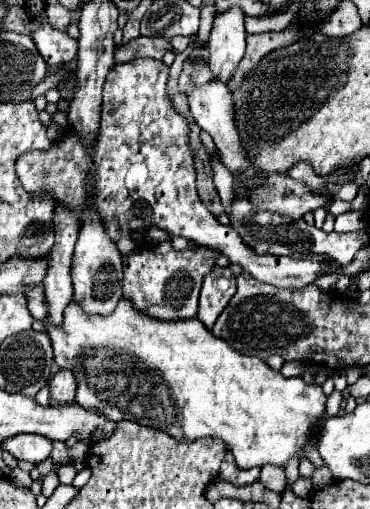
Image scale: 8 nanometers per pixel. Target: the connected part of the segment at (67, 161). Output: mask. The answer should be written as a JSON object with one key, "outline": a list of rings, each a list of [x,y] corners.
{"outline":[[[135,59],[129,63],[115,63],[107,75],[103,87],[103,105],[101,105],[101,125],[95,141],[85,145],[81,137],[71,129],[69,135],[53,143],[49,151],[29,151],[17,159],[17,177],[23,183],[25,191],[31,193],[49,193],[53,203],[69,203],[77,217],[81,219],[87,207],[95,207],[101,215],[105,233],[117,243],[121,237],[133,237],[135,233],[147,235],[151,227],[159,227],[171,235],[185,237],[195,241],[201,247],[209,247],[229,257],[231,263],[241,265],[249,275],[259,281],[277,285],[277,287],[301,287],[313,283],[317,275],[327,273],[331,265],[321,267],[323,257],[311,259],[291,259],[291,257],[273,257],[257,255],[247,243],[241,241],[241,235],[233,225],[221,225],[215,215],[207,211],[197,193],[197,171],[195,155],[189,145],[189,121],[173,107],[171,97],[167,95],[169,67],[163,61],[155,59]]]}

